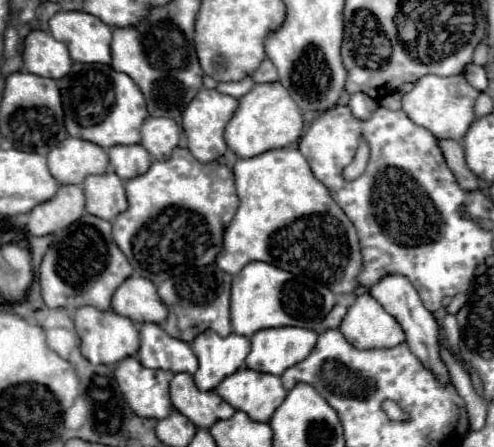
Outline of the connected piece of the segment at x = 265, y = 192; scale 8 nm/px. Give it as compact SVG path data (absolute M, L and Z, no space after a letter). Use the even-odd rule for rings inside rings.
M296 146L262 152L234 164L240 206L224 230L224 248L216 264L238 274L246 262L262 260L312 278L338 294L354 294L362 270L360 240L354 224L334 202L328 188L314 178L306 158Z

